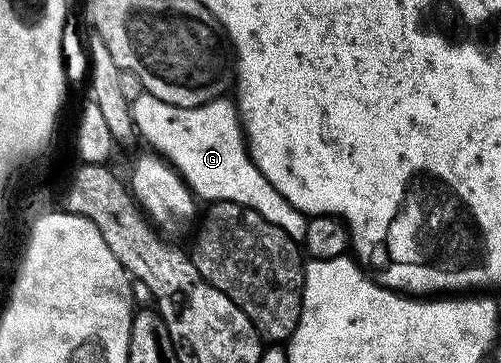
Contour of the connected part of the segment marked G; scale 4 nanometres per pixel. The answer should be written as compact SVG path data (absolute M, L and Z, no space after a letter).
M142 94L132 103L132 119L136 133L149 142L157 155L163 156L168 165L184 179L188 189L205 203L233 202L254 208L258 216L266 216L270 224L278 224L291 238L303 239L308 218L287 202L258 172L248 155L244 128L236 107L227 97L221 96L194 108L178 108L166 104L153 94Z

